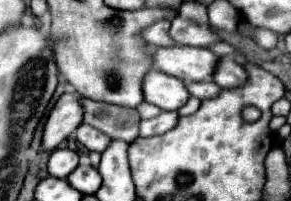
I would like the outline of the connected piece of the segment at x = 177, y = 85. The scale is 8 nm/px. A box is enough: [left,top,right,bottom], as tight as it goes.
[142,70,190,110]

